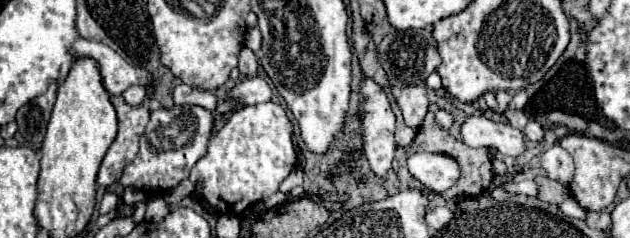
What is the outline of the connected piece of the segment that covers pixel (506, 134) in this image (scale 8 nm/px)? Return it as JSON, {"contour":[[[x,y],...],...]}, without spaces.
{"contour":[[[472,115],[464,121],[462,141],[470,147],[490,147],[510,157],[520,157],[526,151],[524,135],[518,129],[486,119],[484,115]]]}

